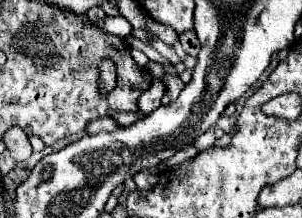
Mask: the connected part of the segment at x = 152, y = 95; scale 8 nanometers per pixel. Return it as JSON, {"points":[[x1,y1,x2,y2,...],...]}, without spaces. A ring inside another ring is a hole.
{"points":[[153,80,153,84,141,94,139,98,139,110,143,114,149,114,151,110,155,110,155,106,161,104,161,96,165,92,165,84,159,82,159,80]]}

